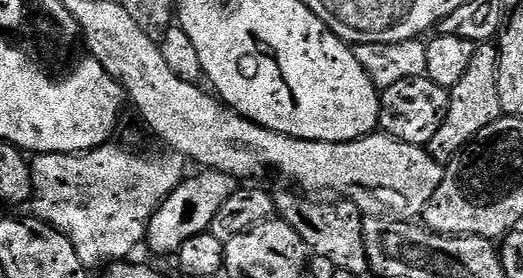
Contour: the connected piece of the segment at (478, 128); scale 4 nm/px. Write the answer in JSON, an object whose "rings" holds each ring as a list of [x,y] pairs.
{"rings":[[[485,42],[473,51],[472,61],[468,69],[448,93],[448,108],[444,111],[444,119],[440,121],[434,138],[426,146],[428,152],[436,160],[441,162],[451,160],[479,132],[486,130],[486,126],[490,126],[500,119],[502,113],[498,102],[498,90],[496,89],[499,57],[497,45],[492,42]]]}

